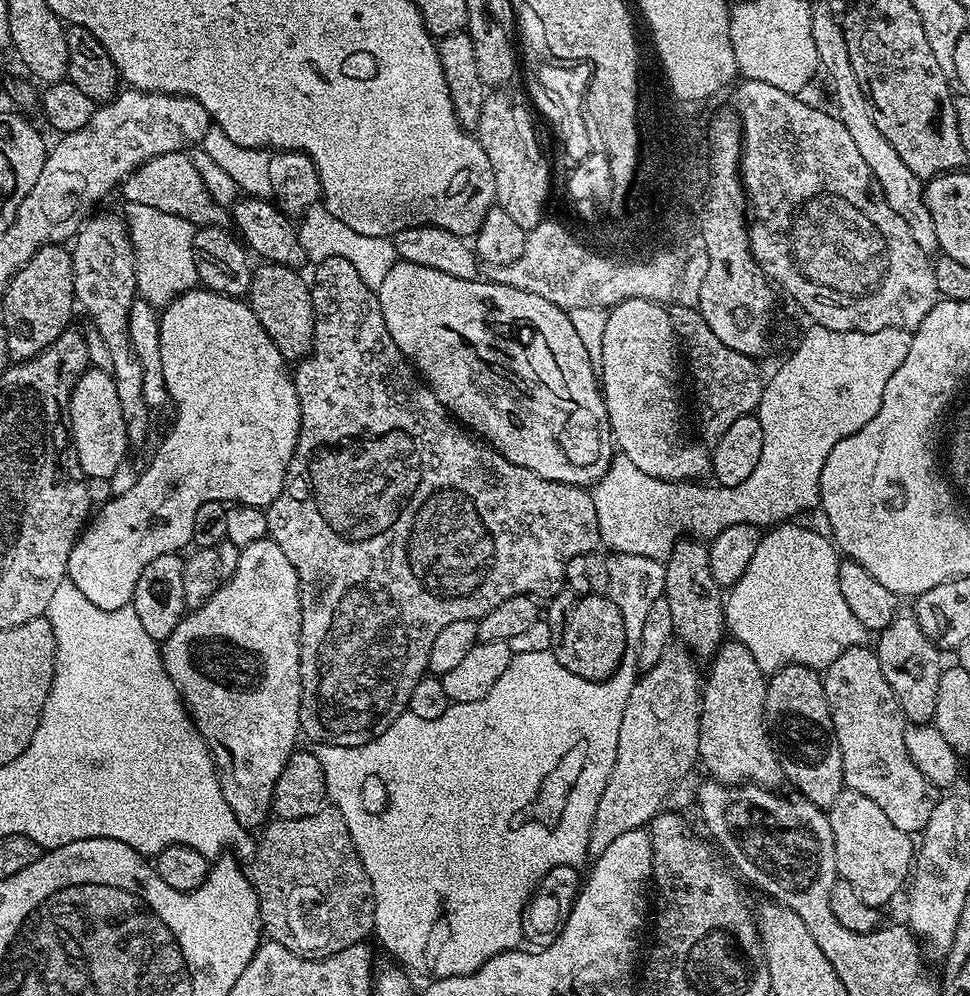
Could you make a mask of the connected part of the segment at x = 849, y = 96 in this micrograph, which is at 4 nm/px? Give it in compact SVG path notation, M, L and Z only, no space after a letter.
M815 2L811 5L811 30L813 31L814 46L818 49L818 56L823 71L828 72L832 78L834 92L836 94L836 115L843 122L854 138L857 149L861 151L862 158L874 171L875 178L883 190L887 204L900 218L904 224L910 227L914 242L919 249L929 256L939 251L940 243L934 229L934 218L930 214L929 206L924 200L924 182L910 170L906 162L903 162L894 146L884 138L873 120L872 108L869 106L868 96L861 88L854 68L850 63L849 50L846 47L846 38L843 23L839 15L835 14L833 8L826 2Z

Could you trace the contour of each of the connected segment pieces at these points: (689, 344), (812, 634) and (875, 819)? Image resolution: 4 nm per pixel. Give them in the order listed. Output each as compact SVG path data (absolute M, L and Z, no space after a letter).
M673 303L668 308L668 317L676 331L677 341L682 345L682 356L688 359L690 370L708 372L706 380L691 379L691 387L696 390L696 400L704 409L700 412L698 432L701 437L708 432L726 434L738 418L753 415L761 407L764 399L765 381L760 380L760 368L753 357L738 354L738 350L730 350L726 342L714 335L714 330L706 326L706 318L702 318L699 308L688 304Z
M785 522L769 527L758 542L758 548L754 550L754 556L750 558L750 564L746 566L745 572L726 592L724 622L727 631L730 633L731 639L742 642L742 646L746 646L746 650L750 650L750 654L754 654L754 662L758 662L758 666L766 674L777 672L788 664L805 664L808 668L826 670L832 665L834 658L838 658L838 654L846 654L846 650L861 647L867 641L864 639L869 639L870 636L868 629L862 626L862 622L858 622L858 618L854 618L850 606L846 606L846 598L842 598L842 590L838 586L838 566L841 557L838 555L835 543L825 533L824 537L822 533L815 532L812 528L801 528L796 523L798 522Z
M845 787L838 798L834 798L827 814L830 830L834 834L837 877L850 882L866 906L883 909L884 904L890 903L896 891L899 888L901 891L909 879L914 867L913 837L898 830L898 826L894 826L884 811L866 798L866 794L858 794L850 787Z

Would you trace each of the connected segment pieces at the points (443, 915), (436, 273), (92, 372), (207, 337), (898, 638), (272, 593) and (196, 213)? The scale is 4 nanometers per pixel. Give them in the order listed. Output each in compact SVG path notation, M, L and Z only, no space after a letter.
M632 650L625 652L624 660L618 666L618 670L612 676L605 678L605 680L587 680L586 678L578 678L578 674L570 674L570 670L566 670L566 666L562 666L552 656L551 651L535 652L534 654L518 654L517 656L513 656L510 666L506 666L506 671L502 673L502 678L498 678L498 682L494 682L494 687L490 690L490 694L486 694L486 698L478 698L478 702L462 702L461 704L449 703L446 714L442 714L442 718L434 718L433 720L418 718L418 714L405 710L394 723L390 726L386 726L386 730L382 730L382 734L378 734L378 738L374 738L362 746L315 745L314 751L318 762L322 762L322 774L326 778L328 800L330 801L331 807L337 808L346 818L346 826L350 830L350 838L354 842L356 852L360 855L362 866L370 878L370 886L374 890L374 902L376 903L374 906L375 939L380 939L381 946L393 956L393 958L391 958L393 961L399 962L405 969L411 970L410 968L413 968L416 972L425 972L428 978L441 980L442 978L450 978L451 976L474 974L483 964L490 962L490 958L521 947L522 941L524 940L524 908L527 907L528 901L533 897L539 887L540 880L543 876L550 873L550 870L554 867L566 866L567 864L580 866L583 860L587 861L589 859L588 839L590 838L590 826L594 822L594 810L598 810L598 798L602 798L602 790L606 790L606 782L610 778L610 770L614 770L614 758L618 754L618 730L622 727L622 710L626 710L626 698L630 698L630 690L636 684L637 679L638 665L636 662L636 653Z
M397 259L396 264L390 266L390 274L386 274L378 295L382 318L386 318L386 330L390 330L390 338L394 338L398 350L402 350L412 367L436 393L438 402L442 402L447 412L452 413L467 431L475 434L498 454L502 454L502 458L518 466L526 466L526 470L534 470L534 474L542 474L542 478L550 478L563 484L591 486L604 477L606 470L612 465L614 455L613 441L606 435L608 415L604 405L604 393L598 379L597 365L590 358L590 354L586 354L586 346L582 346L582 338L578 338L578 330L574 330L572 317L565 309L554 306L554 302L546 302L546 298L538 298L538 294L530 294L526 290L518 290L505 284L487 284L480 278L450 278L450 274L442 274L442 270L434 270L430 266L402 259Z
M89 367L78 377L68 403L68 423L85 477L111 478L120 462L127 459L126 450L130 448L122 405L118 402L118 390L114 390L111 372Z
M203 286L183 292L160 312L160 341L162 342L162 374L166 377L166 390L171 407L173 409L176 407L176 421L173 422L168 437L161 442L160 449L153 454L148 469L139 473L134 486L131 486L126 494L113 496L107 504L99 505L97 512L100 513L97 516L95 513L91 517L90 523L81 531L80 537L76 539L76 544L70 550L67 579L74 586L78 586L78 590L82 590L82 594L86 594L86 598L90 602L94 602L94 606L98 606L102 610L118 610L131 605L134 586L138 582L139 576L142 575L142 570L146 570L146 566L150 566L150 562L154 562L154 558L162 558L162 554L181 551L180 547L183 546L184 540L190 539L192 531L196 528L196 515L199 514L203 504L212 504L215 500L232 500L228 502L245 504L251 508L267 509L268 505L274 502L274 498L278 498L278 494L282 490L286 470L290 466L290 458L294 454L300 433L298 394L293 377L290 375L289 365L284 356L278 354L278 346L274 346L274 342L270 342L270 334L266 334L266 330L262 330L262 322L258 322L254 310L243 299L223 296Z
M901 611L875 637L874 651L878 658L878 666L882 666L882 674L886 674L886 682L890 682L890 690L894 690L894 698L898 698L898 706L902 710L905 721L913 724L928 724L934 714L934 706L938 706L938 678L942 671L940 664L941 649L918 626L915 615L911 611Z
M265 538L258 542L250 542L245 548L241 548L234 574L202 607L191 609L180 619L178 626L174 626L174 634L170 634L160 644L160 657L166 666L166 674L170 682L174 682L178 694L184 700L184 707L187 708L198 734L212 755L212 761L216 763L216 773L220 775L220 789L228 803L231 819L236 819L233 821L245 830L253 830L252 828L256 827L259 829L272 812L274 786L278 782L278 774L282 774L286 762L293 752L297 751L296 739L301 739L302 736L300 730L300 587L298 574L294 574L294 566L290 566L286 554L282 554L282 546L278 546L271 538Z
M187 151L171 152L150 158L124 179L118 192L119 195L125 196L128 204L154 206L154 210L180 216L184 220L189 220L193 226L213 224L219 228L228 228L230 224L229 209L216 204L214 198L210 196L206 184L202 182L202 176L198 174Z

